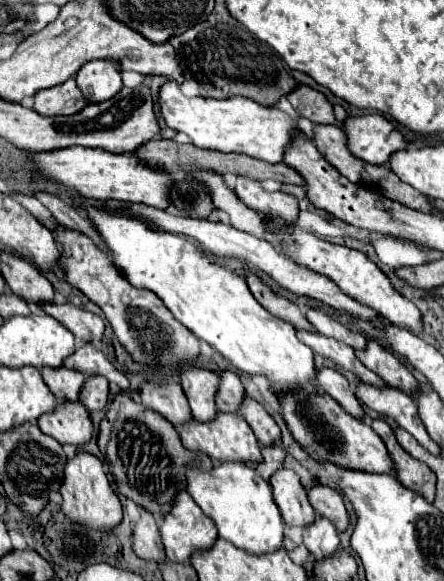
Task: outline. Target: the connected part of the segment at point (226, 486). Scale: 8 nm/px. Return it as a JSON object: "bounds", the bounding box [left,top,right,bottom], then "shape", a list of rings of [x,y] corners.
{"bounds":[189,463,283,553],"shape":[[[217,463],[213,471],[189,469],[189,495],[217,525],[219,537],[249,553],[271,553],[283,545],[283,517],[273,501],[271,485],[249,465]]]}

